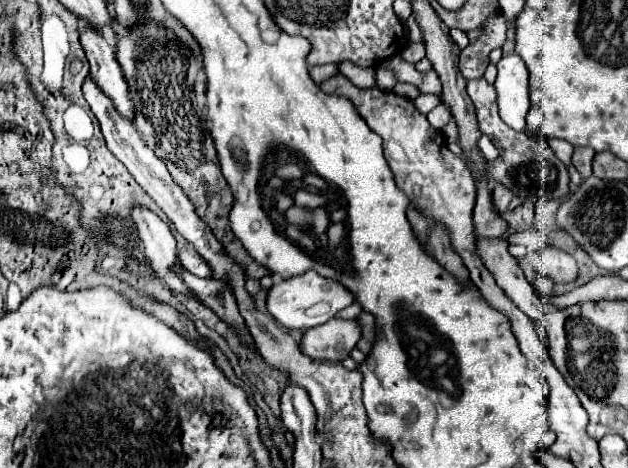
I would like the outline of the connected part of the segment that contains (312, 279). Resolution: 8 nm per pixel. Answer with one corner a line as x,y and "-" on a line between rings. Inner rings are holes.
309,271
305,273
303,277
291,277
291,279
283,279
279,283
275,283
269,293
267,293
267,309
269,313
289,331
303,331
303,329
311,329
315,325
321,325
329,319
335,317
337,311
341,311
343,307
351,305
353,303
353,295
349,291
345,291
339,283
335,281
327,281
325,277
317,275
315,271
-
317,301
327,301
331,305
331,313
327,315
321,315
321,317
307,317
305,315
305,309
311,307
313,303

